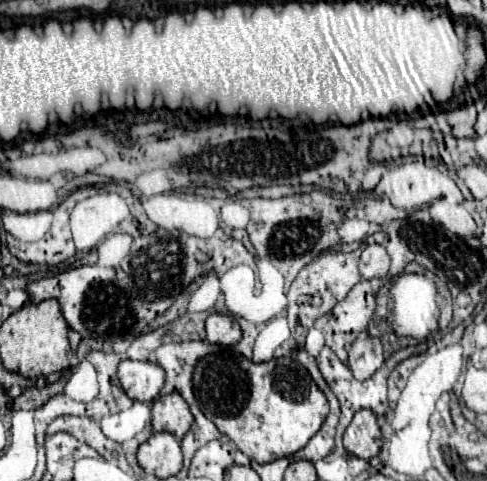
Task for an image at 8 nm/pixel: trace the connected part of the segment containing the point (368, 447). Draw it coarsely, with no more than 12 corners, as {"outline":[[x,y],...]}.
{"outline":[[359,410],[345,430],[349,454],[375,458],[381,452],[377,418]]}

